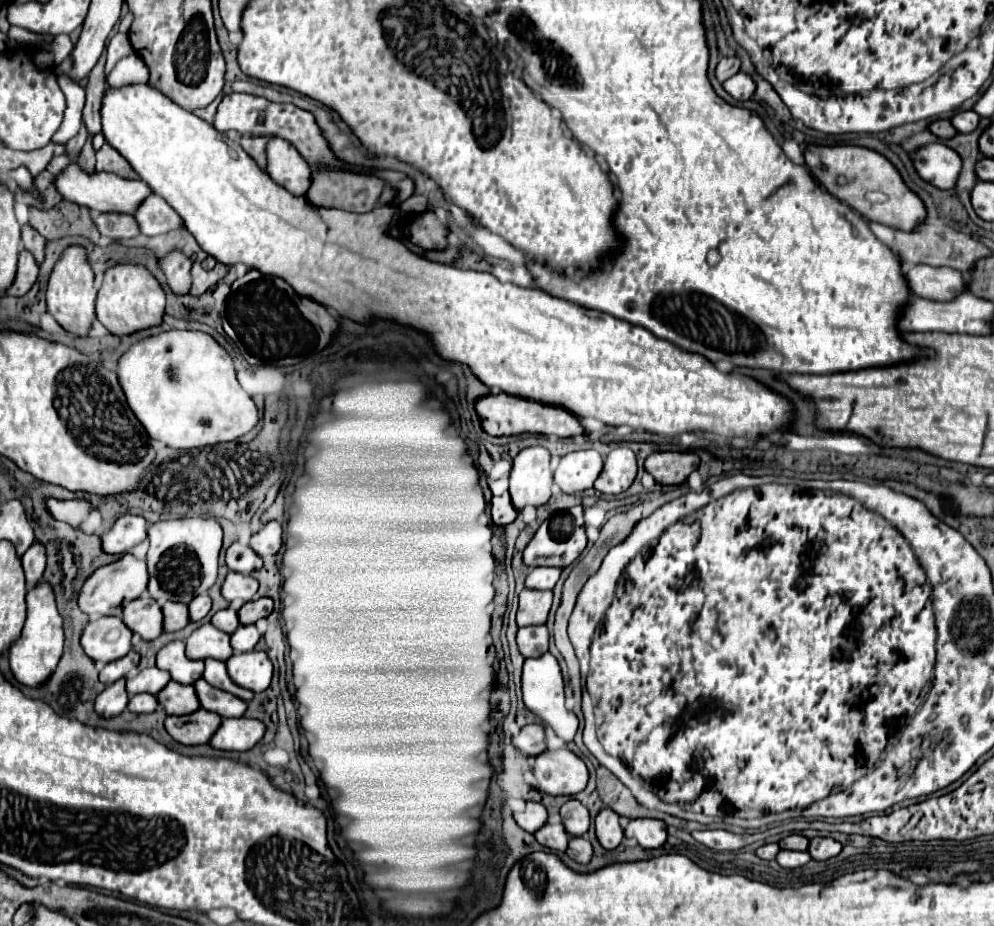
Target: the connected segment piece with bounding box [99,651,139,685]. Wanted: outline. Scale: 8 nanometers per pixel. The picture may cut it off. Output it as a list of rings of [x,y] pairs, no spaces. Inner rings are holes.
[[[131,651],[131,653],[127,653],[125,657],[121,657],[119,661],[107,663],[107,665],[101,669],[101,673],[99,673],[99,681],[105,683],[105,685],[115,683],[117,679],[127,677],[127,673],[129,673],[133,667],[137,667],[137,663],[139,663],[139,653]]]

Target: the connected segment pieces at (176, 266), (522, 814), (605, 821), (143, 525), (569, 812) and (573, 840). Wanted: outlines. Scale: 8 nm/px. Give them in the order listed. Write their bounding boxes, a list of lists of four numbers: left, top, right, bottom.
[[161,251,191,293],[513,801,547,833],[595,807,623,849],[103,515,147,553],[561,799,589,835],[567,837,591,863]]

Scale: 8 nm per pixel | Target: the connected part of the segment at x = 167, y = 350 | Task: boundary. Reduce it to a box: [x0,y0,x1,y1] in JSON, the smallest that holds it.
[117,329,259,449]

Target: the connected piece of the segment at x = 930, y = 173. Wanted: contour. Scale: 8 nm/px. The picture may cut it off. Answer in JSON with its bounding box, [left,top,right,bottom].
[911,143,961,189]

